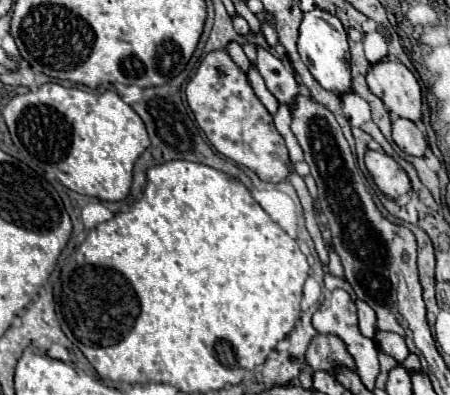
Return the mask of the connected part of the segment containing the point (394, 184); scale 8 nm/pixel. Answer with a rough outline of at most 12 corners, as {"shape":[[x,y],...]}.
{"shape":[[367,151],[365,167],[391,199],[411,191],[405,169],[385,151]]}

